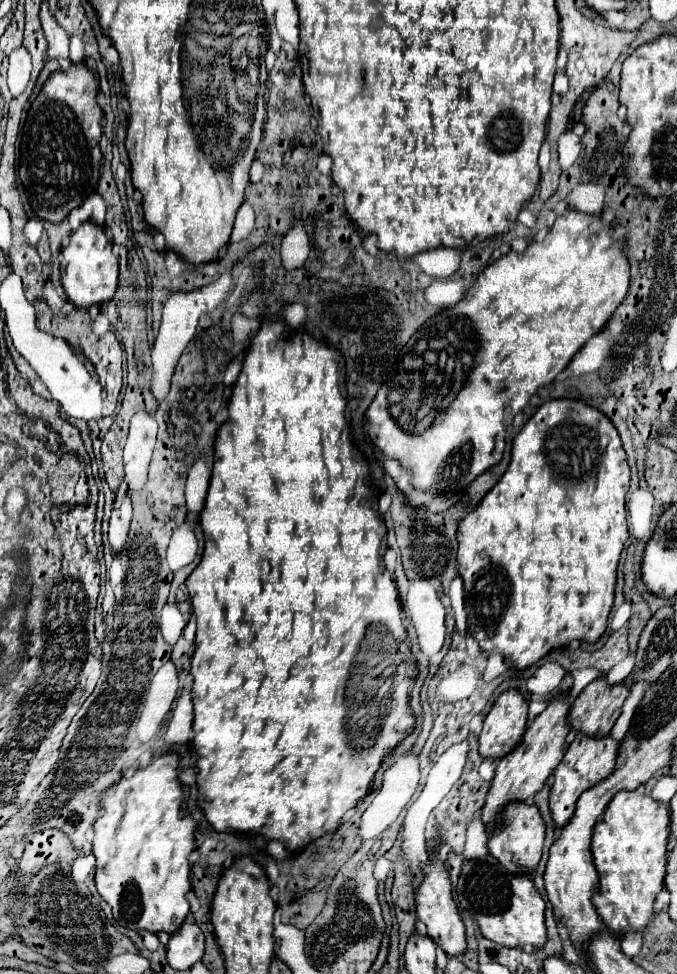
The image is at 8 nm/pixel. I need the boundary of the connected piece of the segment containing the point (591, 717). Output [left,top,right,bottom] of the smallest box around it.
[568,680,628,736]

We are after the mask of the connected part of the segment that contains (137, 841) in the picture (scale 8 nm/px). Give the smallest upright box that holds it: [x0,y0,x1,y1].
[94,754,194,936]

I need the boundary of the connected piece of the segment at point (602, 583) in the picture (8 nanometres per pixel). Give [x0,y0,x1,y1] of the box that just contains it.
[458,400,630,670]

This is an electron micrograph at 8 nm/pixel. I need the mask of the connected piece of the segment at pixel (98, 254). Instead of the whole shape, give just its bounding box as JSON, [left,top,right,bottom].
[62,222,118,308]

